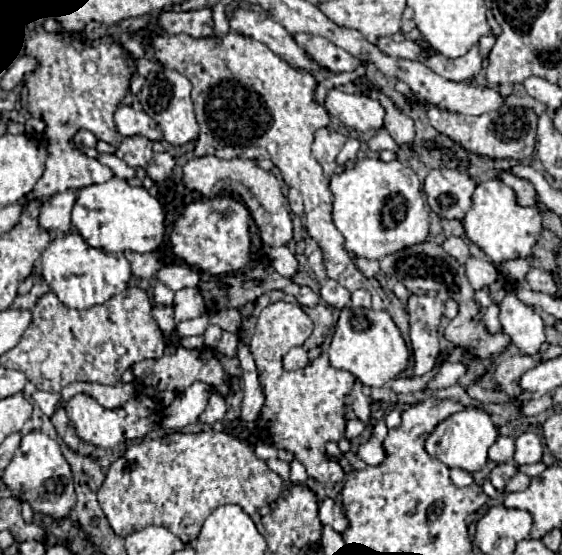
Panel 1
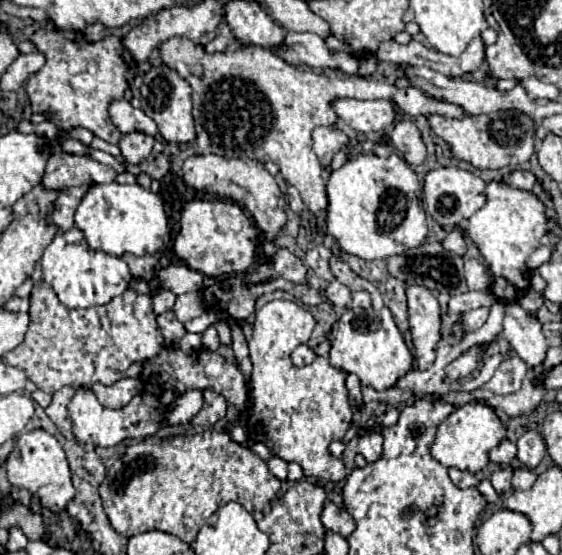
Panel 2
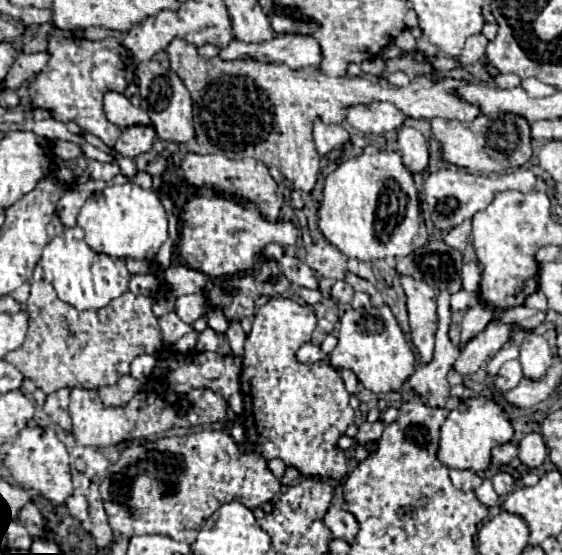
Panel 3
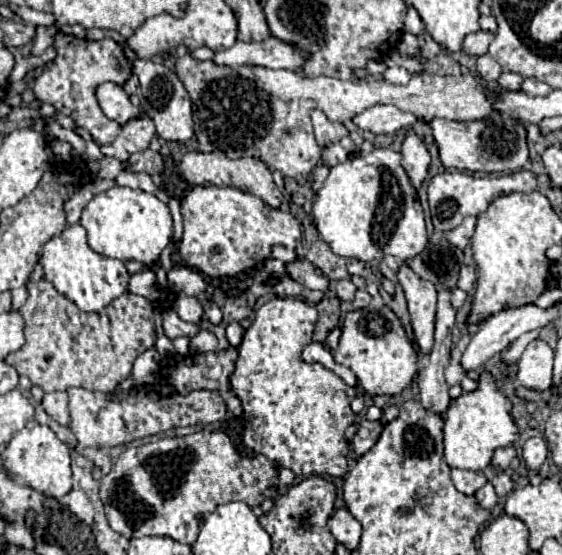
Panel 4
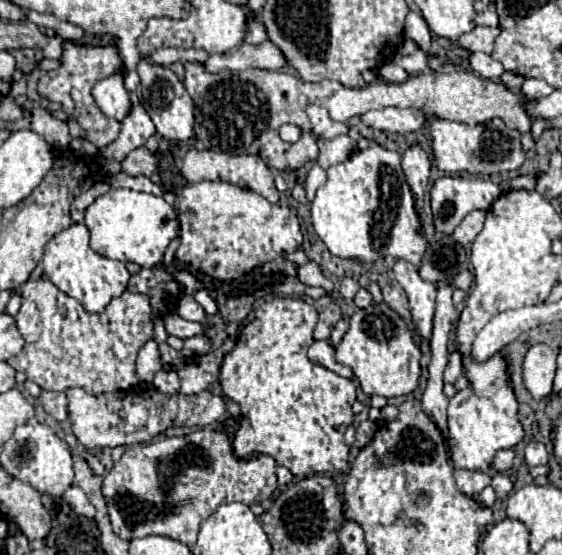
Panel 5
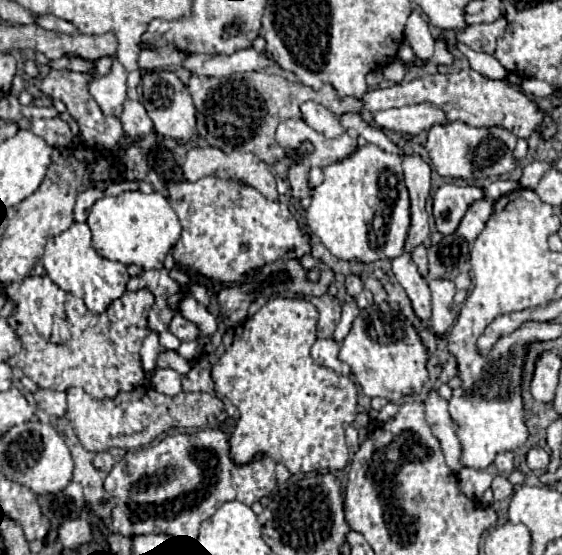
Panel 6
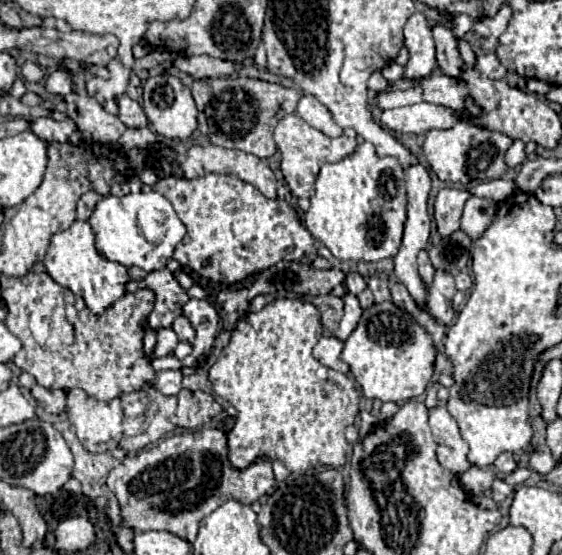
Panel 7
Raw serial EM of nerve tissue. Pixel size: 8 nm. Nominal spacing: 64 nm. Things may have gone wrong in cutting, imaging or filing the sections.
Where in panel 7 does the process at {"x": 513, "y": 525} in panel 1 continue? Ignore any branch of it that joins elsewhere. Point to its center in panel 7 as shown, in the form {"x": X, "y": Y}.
{"x": 509, "y": 551}

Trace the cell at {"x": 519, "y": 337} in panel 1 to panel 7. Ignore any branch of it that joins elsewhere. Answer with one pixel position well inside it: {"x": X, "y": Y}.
{"x": 550, "y": 387}

